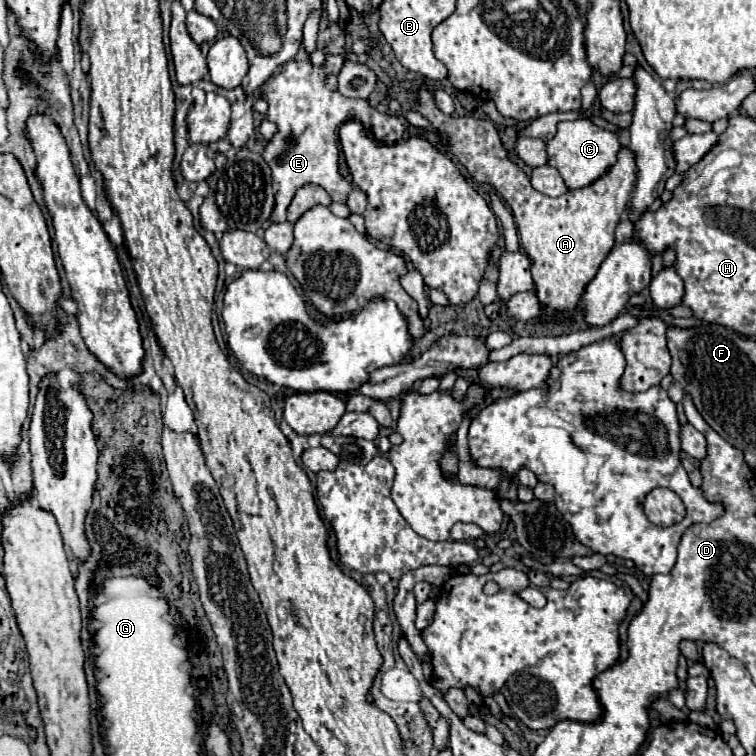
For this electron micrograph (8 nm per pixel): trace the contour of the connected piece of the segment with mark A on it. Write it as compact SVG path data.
M423 90L417 96L419 104L415 110L449 138L449 150L453 156L477 182L491 184L509 204L517 224L519 242L533 262L531 274L539 304L545 312L557 314L561 320L573 324L573 314L581 310L581 296L587 284L595 278L601 262L615 244L615 226L627 208L637 180L635 156L631 156L627 148L621 148L619 160L607 176L601 176L587 188L567 190L559 198L549 198L537 192L531 186L531 178L515 162L511 162L509 152L505 150L491 120L451 118L435 106L431 92Z

